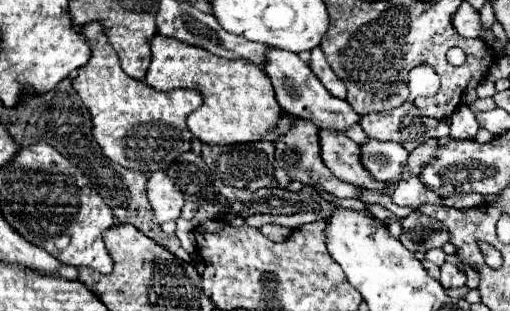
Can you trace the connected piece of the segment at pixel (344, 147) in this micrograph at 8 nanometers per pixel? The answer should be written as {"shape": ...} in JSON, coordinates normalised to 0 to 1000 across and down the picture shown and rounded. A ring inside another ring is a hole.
{"shape":[[[625,418],[625,469],[633,527],[673,585],[692,598],[712,598],[731,617],[751,617],[755,592],[739,592],[739,579],[724,579],[724,553],[708,540],[704,521],[704,463],[680,444],[673,424],[661,418]]]}

